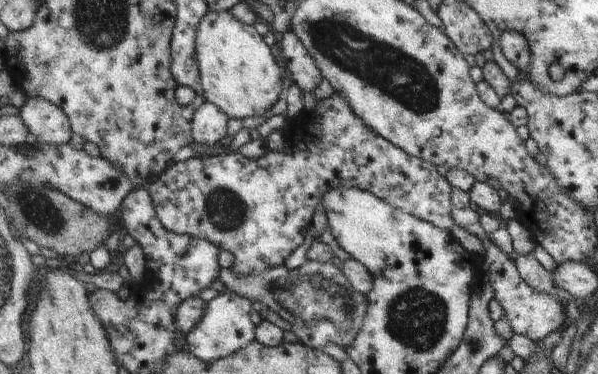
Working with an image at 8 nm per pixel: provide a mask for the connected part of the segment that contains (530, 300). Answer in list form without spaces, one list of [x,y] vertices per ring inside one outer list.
[[[474,207],[465,210],[453,209],[454,221],[467,232],[478,237],[484,246],[484,257],[488,264],[488,275],[495,291],[495,299],[503,308],[504,315],[510,320],[512,329],[516,334],[522,334],[532,341],[541,342],[552,331],[556,331],[564,325],[567,311],[562,307],[562,303],[556,295],[542,293],[522,279],[515,261],[490,239],[489,233],[484,231],[484,227],[480,225],[480,219],[478,219],[480,213],[481,211]]]

